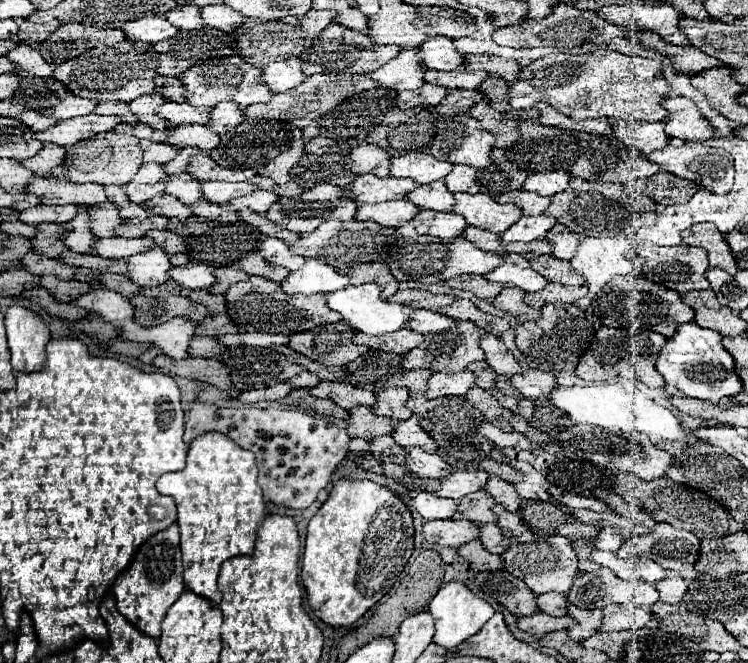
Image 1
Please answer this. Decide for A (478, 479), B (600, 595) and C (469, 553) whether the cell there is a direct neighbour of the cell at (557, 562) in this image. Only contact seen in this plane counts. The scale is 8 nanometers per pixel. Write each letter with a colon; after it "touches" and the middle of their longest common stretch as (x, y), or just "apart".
A: apart
B: touches (571, 584)
C: touches (501, 561)

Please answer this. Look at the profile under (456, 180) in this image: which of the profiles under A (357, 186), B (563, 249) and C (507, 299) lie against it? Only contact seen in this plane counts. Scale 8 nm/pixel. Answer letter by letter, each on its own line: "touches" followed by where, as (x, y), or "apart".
A: apart
B: apart
C: apart

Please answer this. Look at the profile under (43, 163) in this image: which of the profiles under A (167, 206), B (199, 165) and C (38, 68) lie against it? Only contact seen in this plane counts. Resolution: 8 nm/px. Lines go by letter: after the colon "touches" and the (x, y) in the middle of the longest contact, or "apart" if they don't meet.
A: apart
B: apart
C: apart

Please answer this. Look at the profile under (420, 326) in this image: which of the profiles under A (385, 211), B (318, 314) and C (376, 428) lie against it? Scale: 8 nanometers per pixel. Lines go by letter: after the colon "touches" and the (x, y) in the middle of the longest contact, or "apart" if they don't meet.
A: apart
B: apart
C: apart

